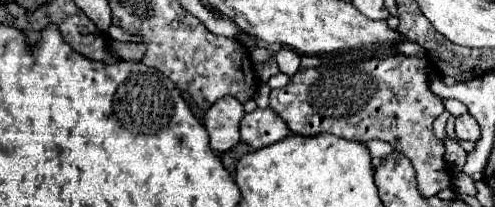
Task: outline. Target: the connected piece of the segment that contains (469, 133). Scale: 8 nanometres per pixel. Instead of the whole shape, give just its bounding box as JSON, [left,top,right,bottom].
[455,113,479,141]

